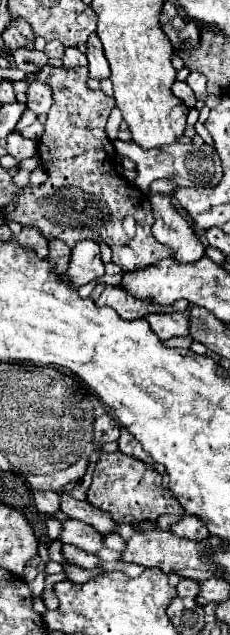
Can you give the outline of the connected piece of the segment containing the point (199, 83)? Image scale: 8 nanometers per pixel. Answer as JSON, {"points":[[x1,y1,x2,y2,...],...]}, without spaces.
{"points":[[192,72,186,82,188,82,188,86,194,90,196,100,204,100,204,98,208,96,208,92,206,92,206,76,204,76,204,74]]}

